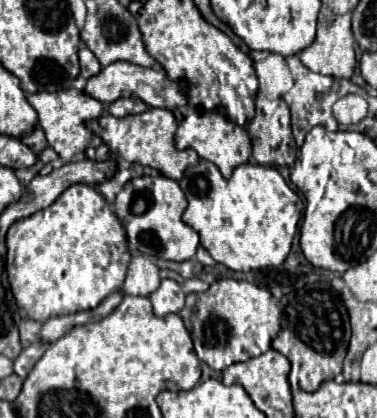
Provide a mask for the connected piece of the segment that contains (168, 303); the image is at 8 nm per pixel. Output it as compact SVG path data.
M164 279L162 285L150 295L154 313L158 317L170 315L170 313L180 313L186 301L186 293L174 279Z

